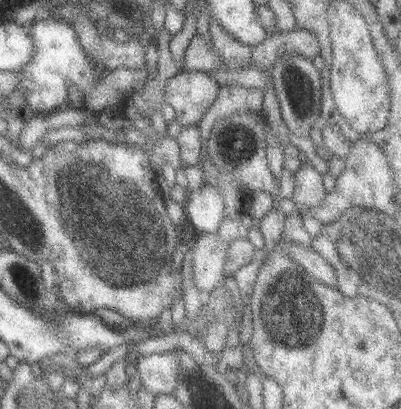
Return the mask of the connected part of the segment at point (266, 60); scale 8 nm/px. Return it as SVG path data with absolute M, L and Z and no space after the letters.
M296 27L282 34L270 33L262 42L251 47L251 64L260 70L268 69L278 55L293 52L302 58L313 59L319 55L317 38L312 32Z

